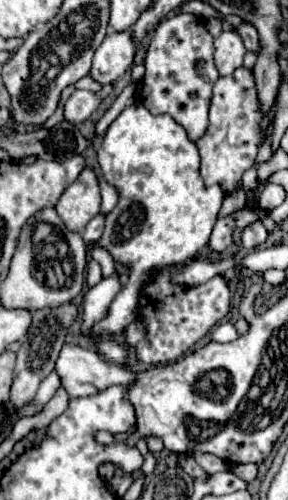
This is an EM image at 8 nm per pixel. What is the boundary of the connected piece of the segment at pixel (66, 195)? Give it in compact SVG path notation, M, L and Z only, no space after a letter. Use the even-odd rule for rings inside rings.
M84 169L78 179L62 193L58 215L70 231L82 233L86 223L100 213L100 187L92 169Z

